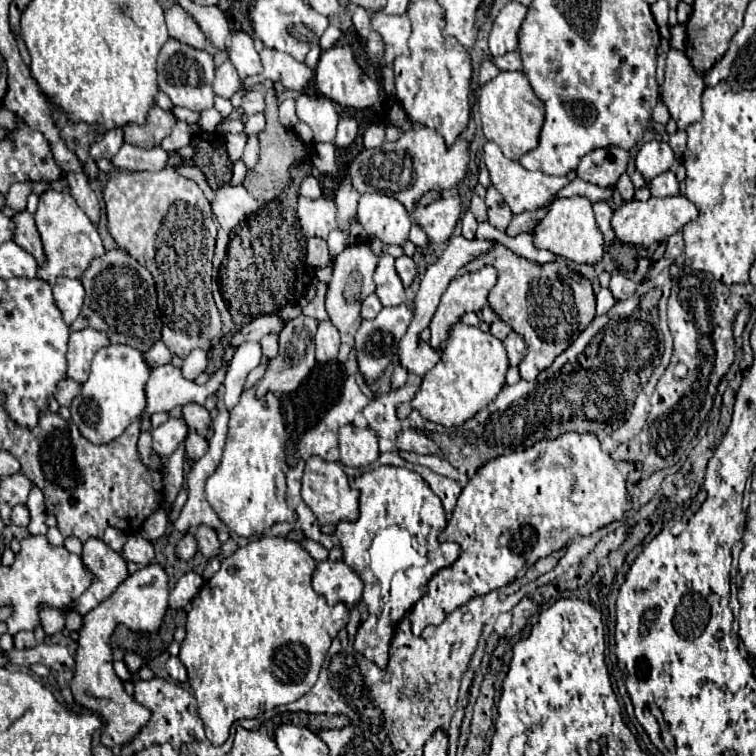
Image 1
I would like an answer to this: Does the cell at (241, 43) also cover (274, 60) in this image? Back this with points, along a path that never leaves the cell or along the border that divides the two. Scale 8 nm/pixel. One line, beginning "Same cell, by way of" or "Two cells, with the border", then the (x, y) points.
Two cells, with the border (242, 80), (245, 80), (246, 78), (254, 75), (259, 75), (262, 72), (263, 67), (259, 53)

